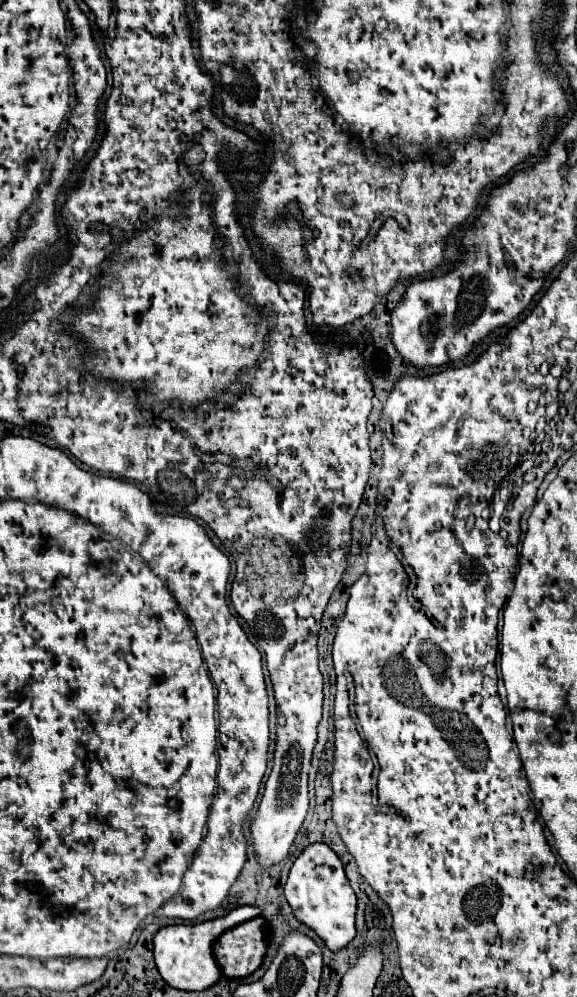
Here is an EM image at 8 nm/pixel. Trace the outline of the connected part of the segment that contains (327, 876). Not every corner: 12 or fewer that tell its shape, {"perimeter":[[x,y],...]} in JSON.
{"perimeter":[[324,843],[294,861],[294,917],[336,953],[356,935],[356,895]]}

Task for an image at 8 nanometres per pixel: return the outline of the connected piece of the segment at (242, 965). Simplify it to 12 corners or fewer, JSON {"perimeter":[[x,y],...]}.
{"perimeter":[[256,917],[214,943],[226,977],[242,979],[262,965],[268,921]]}

